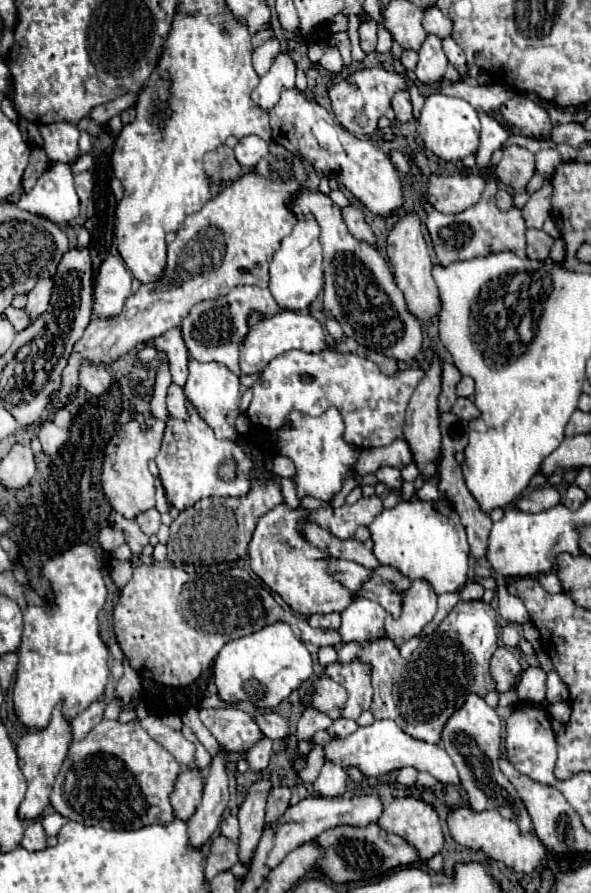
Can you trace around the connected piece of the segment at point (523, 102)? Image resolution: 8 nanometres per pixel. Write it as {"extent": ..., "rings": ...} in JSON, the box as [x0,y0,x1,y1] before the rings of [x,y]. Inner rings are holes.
{"extent":[501,95,553,135],"rings":[[[513,95],[503,107],[501,113],[505,121],[513,125],[511,133],[519,135],[549,135],[553,129],[545,107],[531,101],[525,95]]]}

